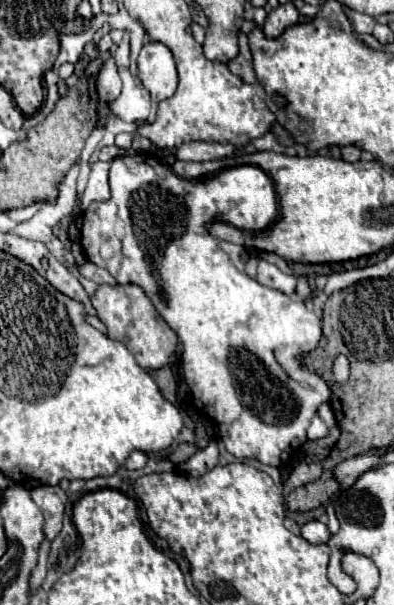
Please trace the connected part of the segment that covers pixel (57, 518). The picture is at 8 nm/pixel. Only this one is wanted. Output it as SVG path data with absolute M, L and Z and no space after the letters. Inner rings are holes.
M35 487L31 491L35 505L43 511L45 515L45 537L53 539L59 535L61 527L63 527L63 511L65 511L65 501L67 495L63 493L61 487Z

